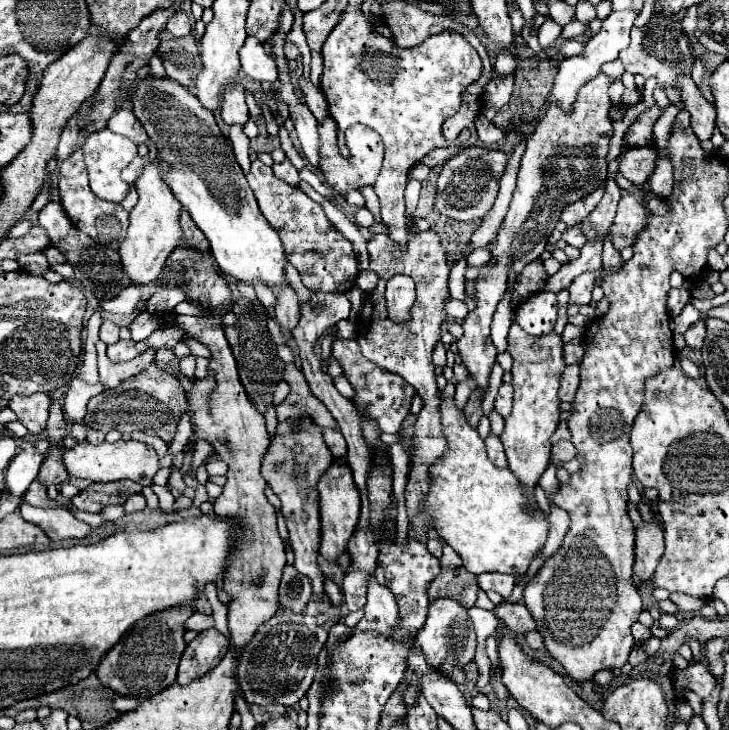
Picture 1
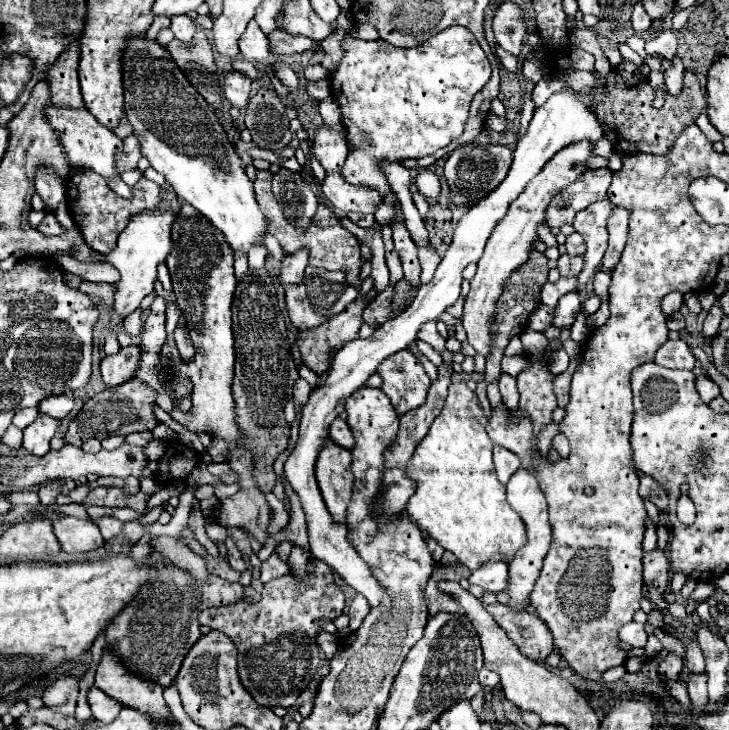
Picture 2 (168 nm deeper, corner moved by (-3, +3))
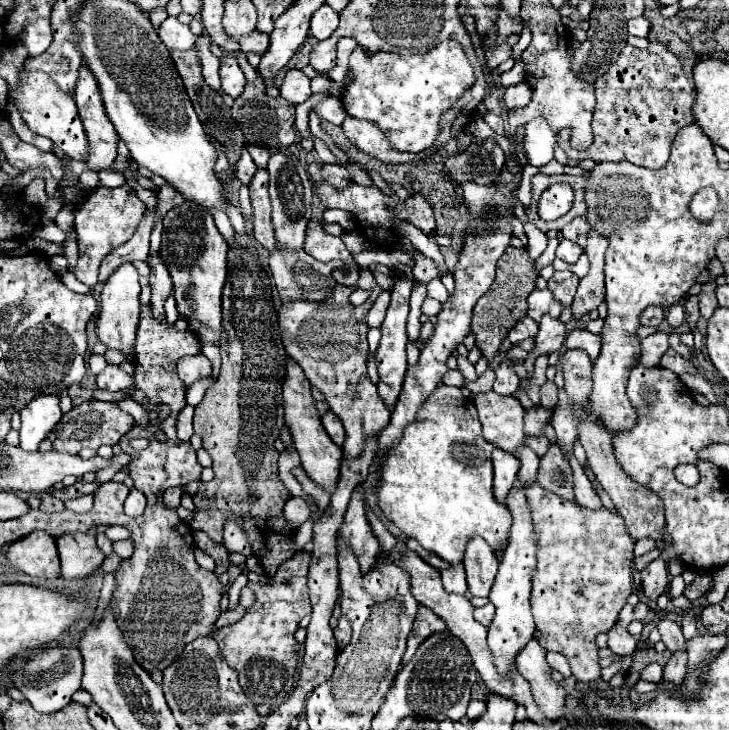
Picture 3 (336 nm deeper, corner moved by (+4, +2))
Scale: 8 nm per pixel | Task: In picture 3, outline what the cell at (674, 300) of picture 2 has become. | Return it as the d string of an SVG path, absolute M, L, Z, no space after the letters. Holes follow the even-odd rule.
M651 305L641 313L641 325L655 325L657 327L663 319L665 319L665 311L663 311L663 307L657 307L657 305Z

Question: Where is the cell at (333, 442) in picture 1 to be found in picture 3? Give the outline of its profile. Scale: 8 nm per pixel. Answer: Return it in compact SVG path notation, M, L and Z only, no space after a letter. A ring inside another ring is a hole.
M331 411L325 413L325 417L321 417L321 421L323 421L323 427L325 427L327 435L329 435L337 445L343 445L343 441L345 441L345 429L343 429L341 421L339 421Z

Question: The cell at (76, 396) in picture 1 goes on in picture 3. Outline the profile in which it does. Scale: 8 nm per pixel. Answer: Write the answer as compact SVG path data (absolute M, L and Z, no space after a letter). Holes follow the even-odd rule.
M107 365L97 375L97 387L107 391L123 391L135 383L135 377L121 369L121 365Z

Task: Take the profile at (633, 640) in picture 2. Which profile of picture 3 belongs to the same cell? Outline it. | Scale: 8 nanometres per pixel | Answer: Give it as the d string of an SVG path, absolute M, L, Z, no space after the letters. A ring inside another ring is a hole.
M615 625L609 633L609 649L615 653L615 655L633 655L635 647L637 647L637 641L633 639L633 635L621 627L621 625Z

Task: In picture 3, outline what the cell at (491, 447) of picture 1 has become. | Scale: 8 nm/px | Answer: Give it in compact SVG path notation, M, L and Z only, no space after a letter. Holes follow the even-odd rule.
M495 449L493 451L493 469L495 469L495 479L493 479L493 493L497 497L497 501L503 503L505 495L509 493L509 489L513 487L513 481L517 477L517 471L519 471L519 459L501 451L501 449Z

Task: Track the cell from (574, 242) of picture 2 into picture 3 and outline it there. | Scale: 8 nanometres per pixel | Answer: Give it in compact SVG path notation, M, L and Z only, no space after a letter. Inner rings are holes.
M561 239L559 247L557 247L557 257L563 259L565 263L575 263L581 253L583 253L583 249L577 243L567 241L567 239Z

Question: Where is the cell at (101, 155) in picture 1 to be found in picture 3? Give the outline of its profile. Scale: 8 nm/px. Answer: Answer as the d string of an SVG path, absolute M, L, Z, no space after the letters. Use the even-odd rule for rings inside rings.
M21 73L21 87L13 97L23 121L33 133L51 139L53 145L61 149L69 159L87 161L89 141L71 95L61 93L61 89L57 89L57 85L53 85L45 73Z

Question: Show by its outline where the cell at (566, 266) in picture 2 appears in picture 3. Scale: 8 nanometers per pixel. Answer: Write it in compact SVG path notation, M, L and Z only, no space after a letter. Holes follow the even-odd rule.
M555 271L555 275L549 279L549 289L561 301L561 305L571 305L577 285L579 277L571 271Z

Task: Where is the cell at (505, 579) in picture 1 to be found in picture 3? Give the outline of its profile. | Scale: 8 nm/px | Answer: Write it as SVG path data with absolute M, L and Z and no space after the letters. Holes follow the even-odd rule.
M473 537L473 541L469 541L467 545L463 565L467 573L469 591L477 597L487 597L499 567L499 561L493 549L489 549L487 541L481 541L481 537Z

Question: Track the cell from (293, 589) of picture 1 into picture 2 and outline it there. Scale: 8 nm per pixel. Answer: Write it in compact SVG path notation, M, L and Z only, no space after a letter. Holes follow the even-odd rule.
M294 546L292 554L290 554L290 566L292 566L292 574L298 576L300 580L306 578L306 564L308 564L310 552L304 550L302 546Z

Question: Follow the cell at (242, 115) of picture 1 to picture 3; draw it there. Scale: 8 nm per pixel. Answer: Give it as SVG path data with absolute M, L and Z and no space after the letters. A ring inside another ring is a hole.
M223 57L219 77L221 77L221 87L227 95L231 95L231 97L241 95L243 85L245 85L245 77L243 77L243 71L239 69L239 63L235 57Z

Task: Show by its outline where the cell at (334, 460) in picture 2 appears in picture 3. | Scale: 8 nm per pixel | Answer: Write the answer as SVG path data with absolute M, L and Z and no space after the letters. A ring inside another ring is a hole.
M289 361L287 375L283 383L283 407L285 407L285 423L291 429L293 445L301 455L301 467L309 475L313 483L317 483L327 493L333 493L337 489L339 481L339 467L341 467L341 447L337 447L329 435L325 433L321 425L321 417L317 417L317 409L313 409L313 397L311 397L311 385L303 373L303 369Z

